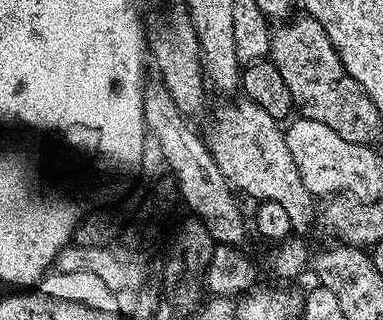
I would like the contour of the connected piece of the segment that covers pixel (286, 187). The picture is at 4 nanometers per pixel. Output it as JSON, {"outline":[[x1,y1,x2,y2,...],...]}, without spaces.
{"outline":[[242,98,239,101,239,104,220,109,210,124,210,133,204,136,212,158,216,158,216,166,220,166,220,174,224,174,239,193,247,192,254,202,280,202,288,218,292,218,295,230,308,227,310,215,316,212,316,197,304,186,300,170,296,170,296,162,292,162,283,125,251,100]]}

